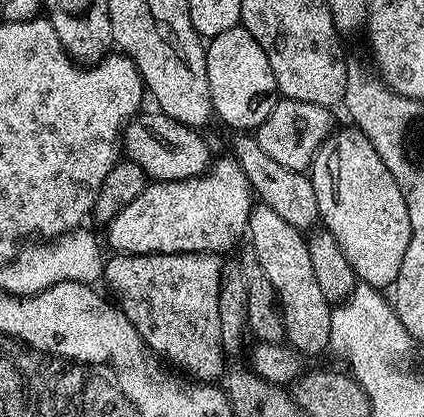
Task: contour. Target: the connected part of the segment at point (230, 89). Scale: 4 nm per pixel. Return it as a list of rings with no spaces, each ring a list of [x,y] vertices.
[[[242,25],[234,29],[226,29],[226,33],[218,33],[206,43],[206,77],[210,81],[208,96],[212,99],[215,118],[221,119],[228,127],[249,127],[255,129],[270,117],[270,109],[274,109],[278,98],[274,69],[270,69],[270,57],[262,53],[262,45],[254,41],[254,37]]]

